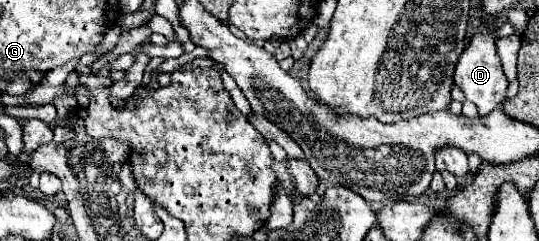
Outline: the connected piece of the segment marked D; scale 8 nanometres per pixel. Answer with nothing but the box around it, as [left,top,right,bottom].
[455,35,507,115]

